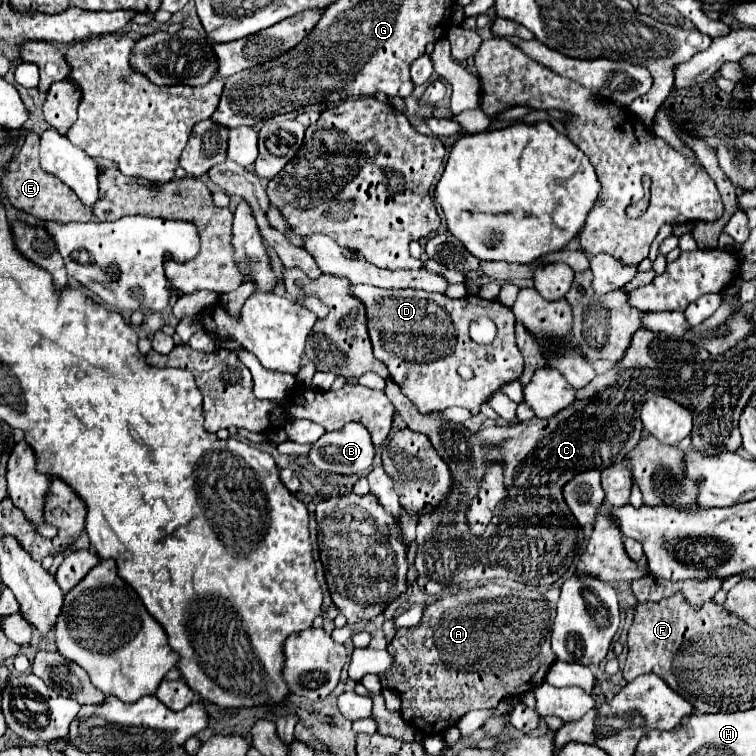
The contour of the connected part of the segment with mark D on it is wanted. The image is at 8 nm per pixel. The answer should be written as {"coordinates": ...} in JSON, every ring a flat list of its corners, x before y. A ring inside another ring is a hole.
{"coordinates":[[368,284,350,286,350,296,362,300,366,308,366,324,374,356,386,364,392,380,420,412,436,412,436,410,446,410,450,406,462,406,476,416,480,404,486,402,492,392,500,390,506,382,518,380,522,374,524,362,514,340,514,322,516,322,514,314,510,312,510,308,498,304,496,300,492,302,480,296,450,300,444,294,426,294,424,290,384,290],[478,316,492,318,498,328,498,334,490,346,480,346,472,342,472,338,468,336,468,326],[462,364,474,370,474,376,470,380,464,380,458,374,458,366]]}

